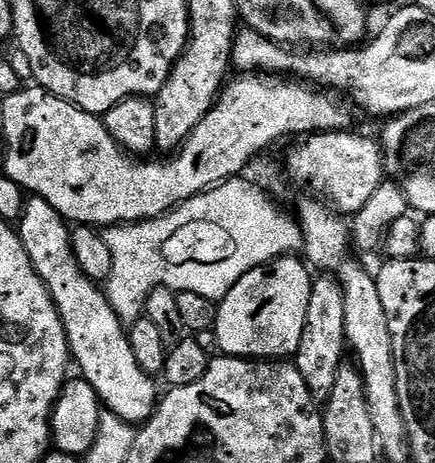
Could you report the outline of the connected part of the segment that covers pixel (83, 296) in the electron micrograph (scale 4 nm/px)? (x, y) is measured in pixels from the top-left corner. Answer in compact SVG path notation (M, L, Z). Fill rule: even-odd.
M29 197L19 220L19 234L35 273L45 282L59 309L72 362L76 370L81 370L80 378L93 386L108 414L119 416L124 423L144 424L159 402L154 376L139 369L131 353L126 324L111 309L104 290L83 273L71 245L70 224L45 199Z

